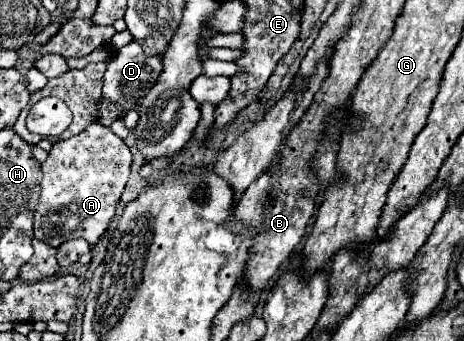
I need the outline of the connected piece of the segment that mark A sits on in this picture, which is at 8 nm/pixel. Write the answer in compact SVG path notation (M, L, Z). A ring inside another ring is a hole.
M93 121L83 133L53 143L49 157L41 163L41 195L35 207L35 237L59 247L69 239L83 237L95 245L107 231L119 197L131 173L129 147L105 125Z

